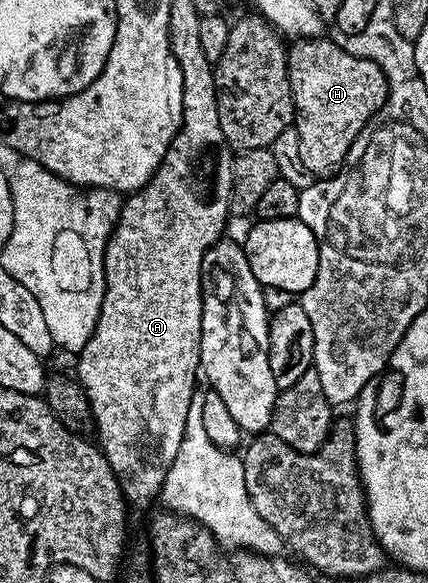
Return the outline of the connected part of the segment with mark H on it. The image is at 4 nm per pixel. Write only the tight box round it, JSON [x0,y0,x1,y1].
[287,39,387,178]

